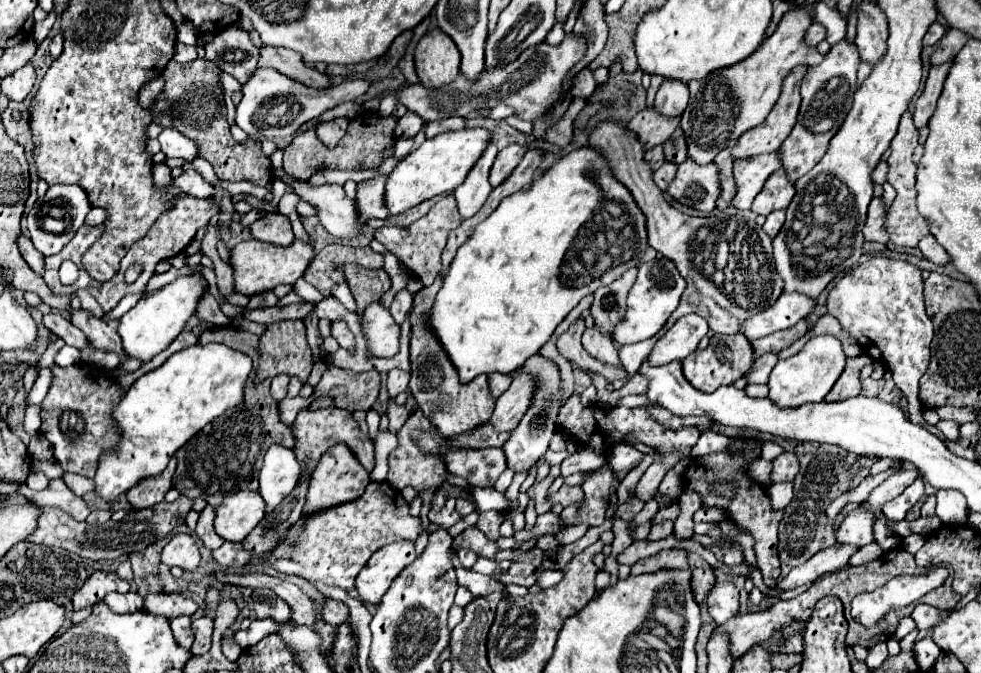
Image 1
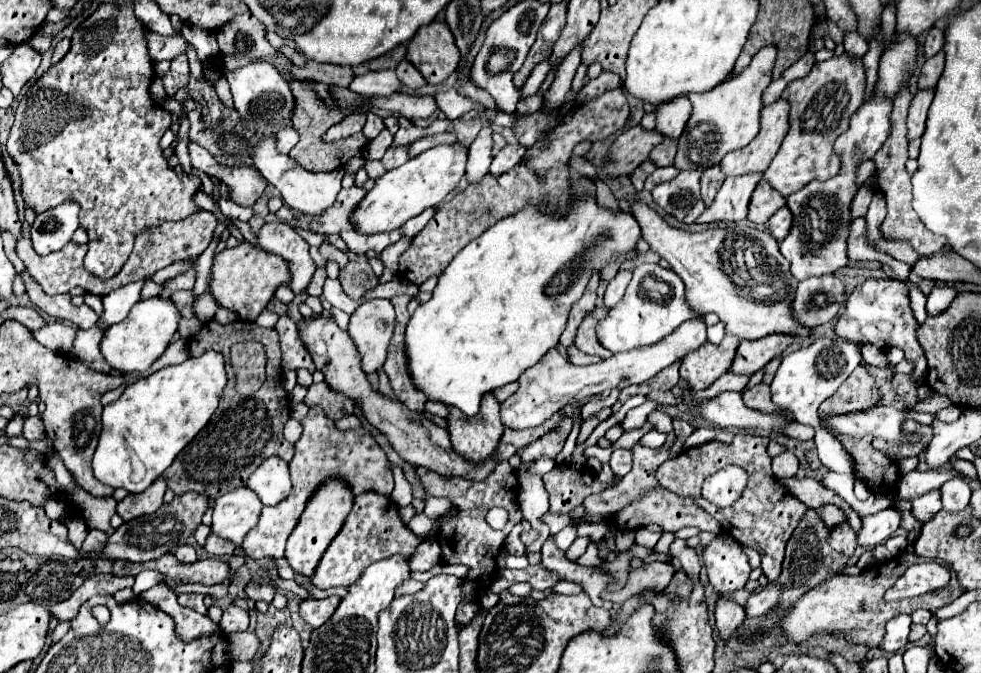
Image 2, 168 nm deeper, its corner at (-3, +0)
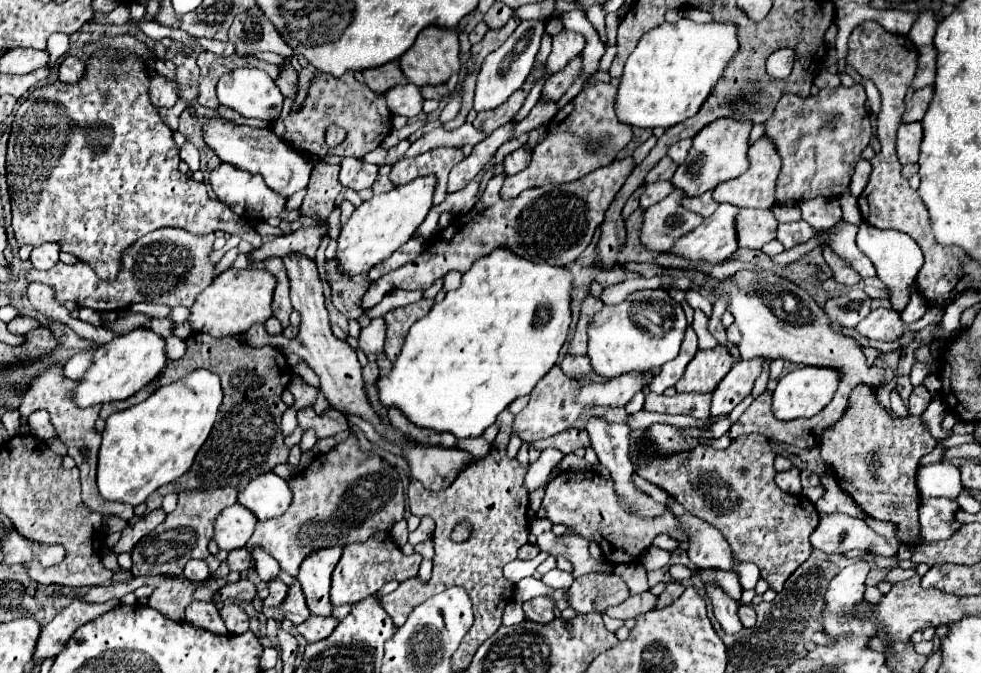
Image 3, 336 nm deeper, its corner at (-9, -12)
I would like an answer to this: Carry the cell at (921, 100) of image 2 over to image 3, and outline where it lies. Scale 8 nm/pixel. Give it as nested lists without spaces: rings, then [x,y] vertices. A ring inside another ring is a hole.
[[[907,123],[899,127],[897,133],[897,155],[903,165],[917,163],[919,147],[923,141],[923,127],[921,123]]]

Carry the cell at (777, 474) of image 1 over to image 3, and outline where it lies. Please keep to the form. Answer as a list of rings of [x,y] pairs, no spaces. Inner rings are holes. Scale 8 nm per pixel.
[[[791,467],[789,471],[781,471],[781,473],[777,473],[775,483],[777,483],[783,491],[787,491],[787,493],[791,493],[791,495],[799,495],[799,493],[801,493],[799,473],[801,473],[801,471],[799,471],[797,467]]]

